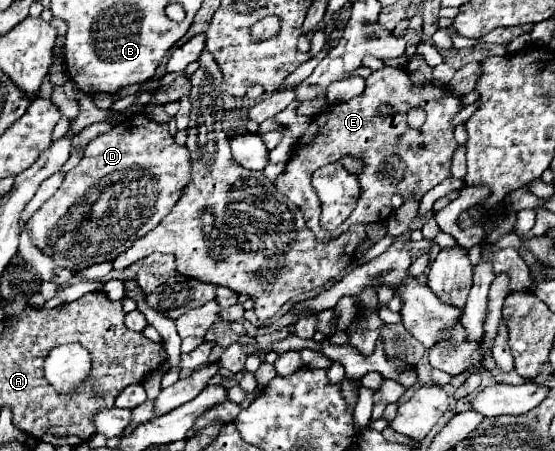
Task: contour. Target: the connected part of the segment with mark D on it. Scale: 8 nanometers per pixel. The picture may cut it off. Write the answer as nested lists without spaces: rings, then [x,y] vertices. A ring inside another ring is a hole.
[[[141,114],[131,116],[135,124],[119,122],[107,134],[97,136],[85,146],[81,162],[67,172],[61,188],[29,218],[27,232],[31,242],[57,266],[73,272],[97,262],[111,262],[117,254],[131,248],[135,240],[151,232],[175,206],[181,190],[191,178],[191,160],[185,146],[177,146],[165,124],[157,124]],[[93,208],[101,208],[97,214]]]

